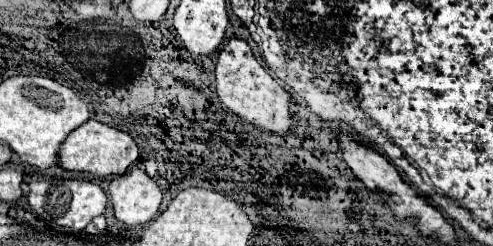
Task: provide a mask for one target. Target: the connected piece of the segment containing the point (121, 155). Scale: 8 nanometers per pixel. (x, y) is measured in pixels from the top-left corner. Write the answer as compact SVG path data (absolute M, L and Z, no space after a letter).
M87 120L77 130L73 130L67 136L67 140L61 144L61 152L59 152L59 160L61 160L63 168L77 170L77 172L89 172L99 178L119 176L119 174L127 172L127 168L131 164L135 164L139 160L139 156L141 156L141 150L129 134L125 134L117 128L111 128L103 122L97 122L97 120Z

